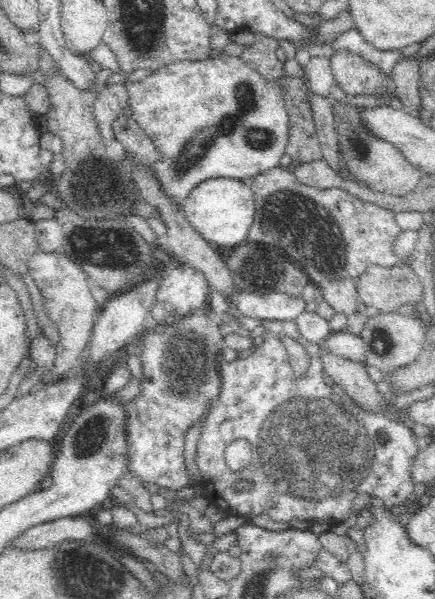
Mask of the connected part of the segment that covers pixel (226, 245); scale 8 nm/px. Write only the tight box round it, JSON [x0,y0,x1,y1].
[182,178,256,252]

